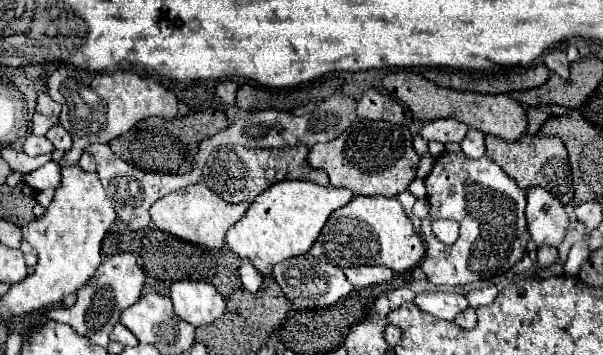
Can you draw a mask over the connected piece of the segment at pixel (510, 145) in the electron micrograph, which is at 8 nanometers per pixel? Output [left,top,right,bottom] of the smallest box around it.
[486,136,572,206]

